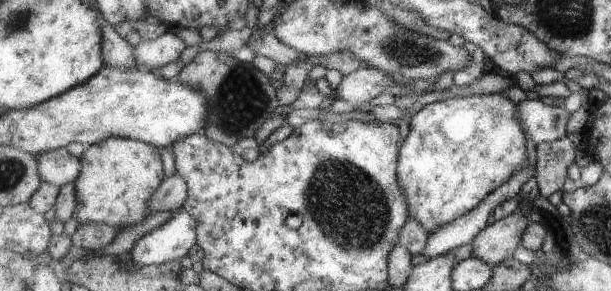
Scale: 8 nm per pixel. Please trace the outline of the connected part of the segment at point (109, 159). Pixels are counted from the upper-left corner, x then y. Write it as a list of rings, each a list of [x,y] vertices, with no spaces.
[[[116,136],[85,147],[80,161],[82,169],[74,182],[77,191],[76,227],[104,224],[121,231],[143,223],[152,215],[150,200],[167,179],[159,148]]]

